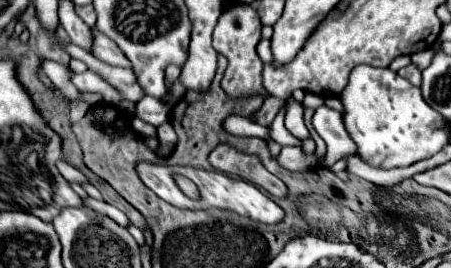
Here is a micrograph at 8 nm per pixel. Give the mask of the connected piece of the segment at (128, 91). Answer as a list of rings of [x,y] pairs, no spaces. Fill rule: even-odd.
[[[67,45],[67,53],[75,59],[81,59],[91,71],[95,71],[101,79],[105,79],[109,85],[113,85],[123,99],[129,99],[129,101],[139,101],[143,97],[143,91],[139,89],[137,81],[135,81],[135,73],[131,69],[121,69],[121,67],[111,67],[111,65],[105,65],[103,61],[95,59],[89,51],[83,51],[81,47],[77,45]]]

